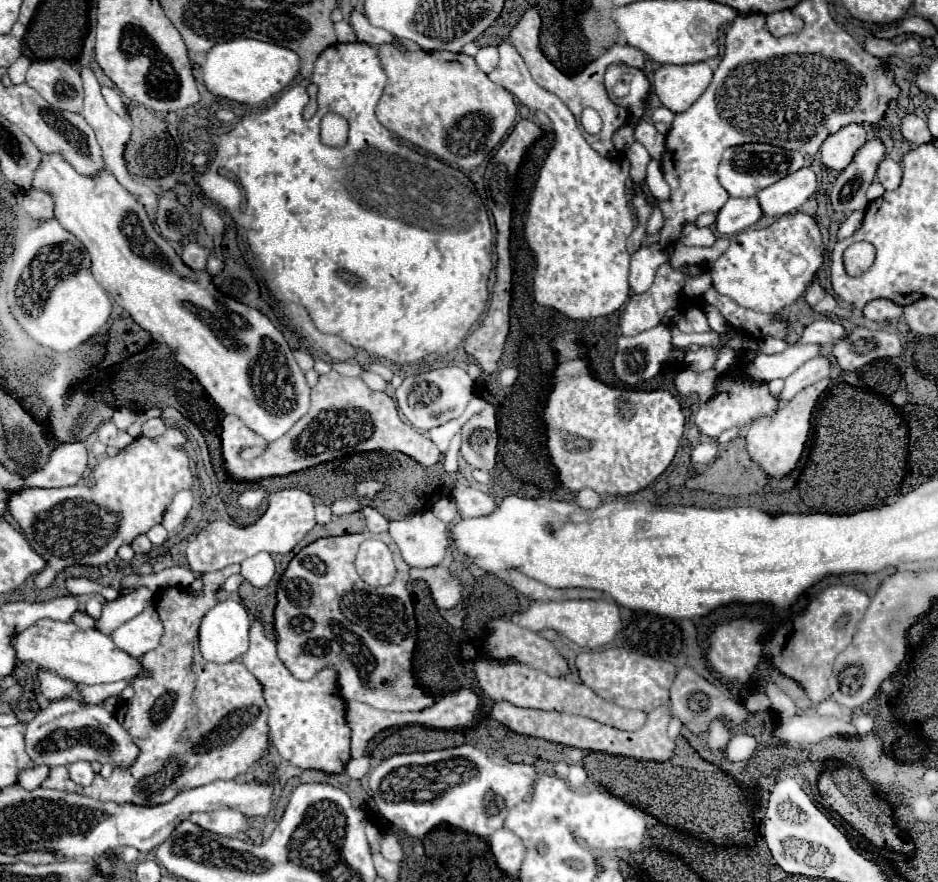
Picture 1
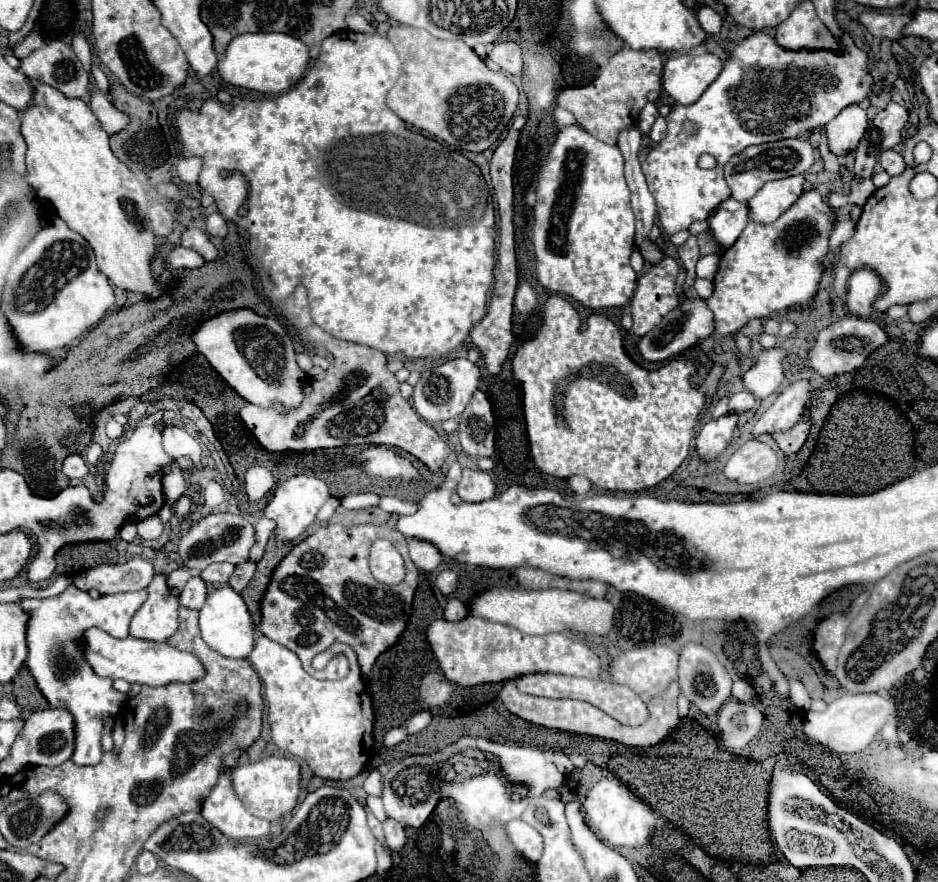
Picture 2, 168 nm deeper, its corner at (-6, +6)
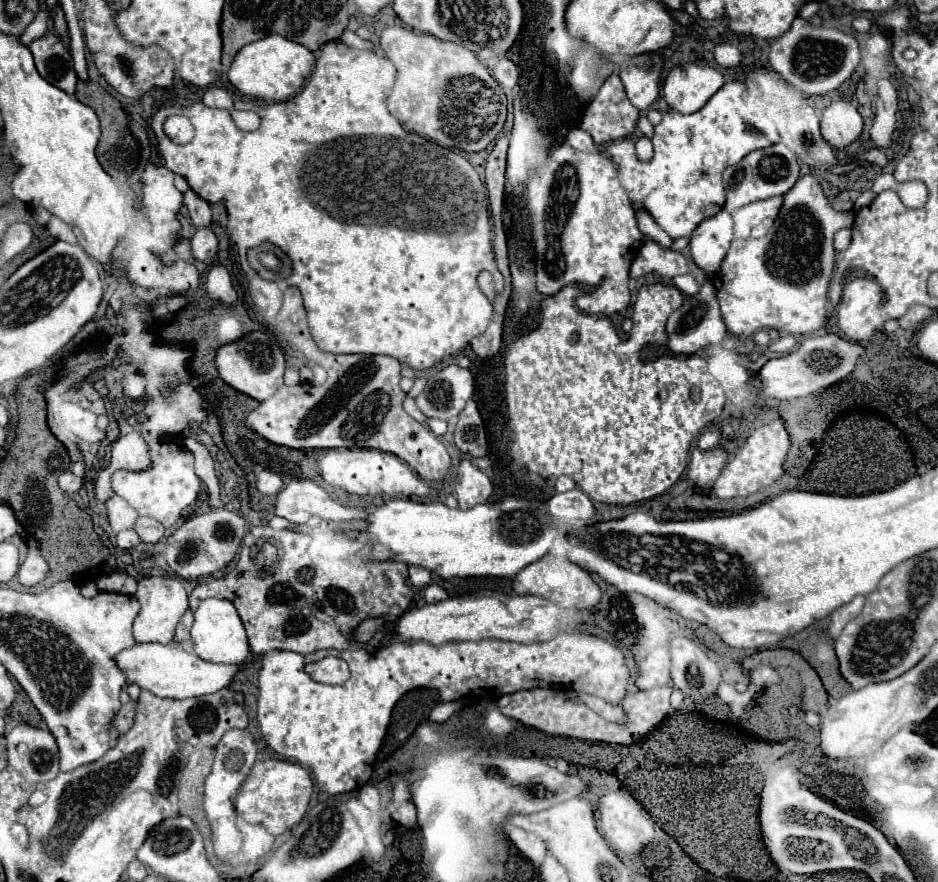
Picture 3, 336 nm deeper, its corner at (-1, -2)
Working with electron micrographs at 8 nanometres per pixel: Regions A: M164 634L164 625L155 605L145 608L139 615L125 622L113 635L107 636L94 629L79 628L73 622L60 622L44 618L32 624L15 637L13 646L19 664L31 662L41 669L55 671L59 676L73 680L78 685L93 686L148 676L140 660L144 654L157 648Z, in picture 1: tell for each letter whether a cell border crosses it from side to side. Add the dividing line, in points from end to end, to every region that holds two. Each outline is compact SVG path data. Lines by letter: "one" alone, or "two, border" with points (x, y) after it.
A: two, border (110, 636), (110, 639), (118, 647), (133, 656), (139, 657)

